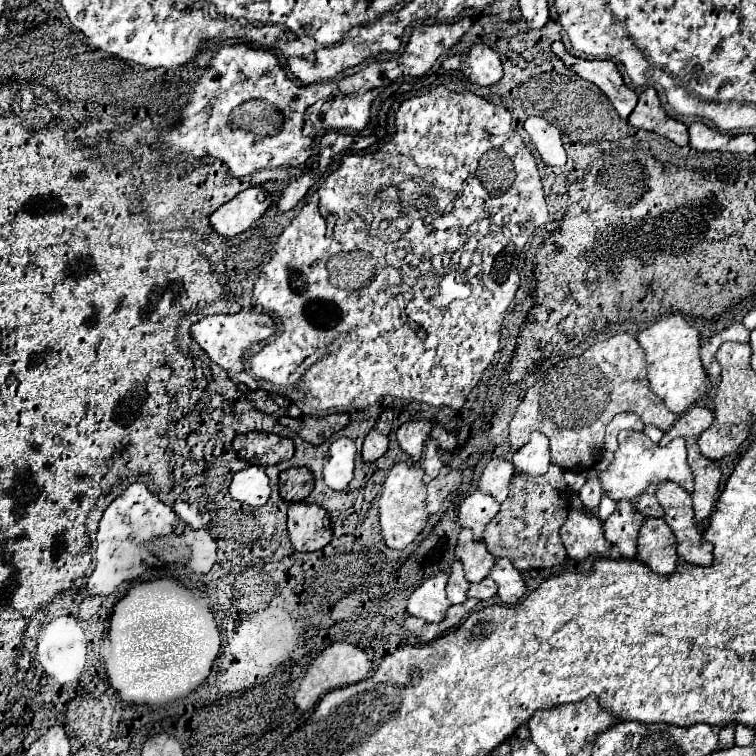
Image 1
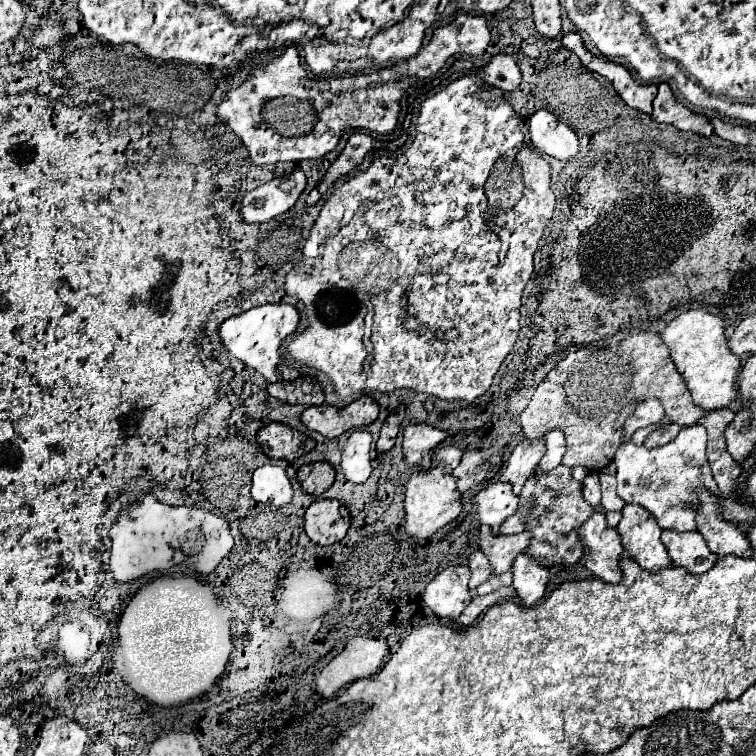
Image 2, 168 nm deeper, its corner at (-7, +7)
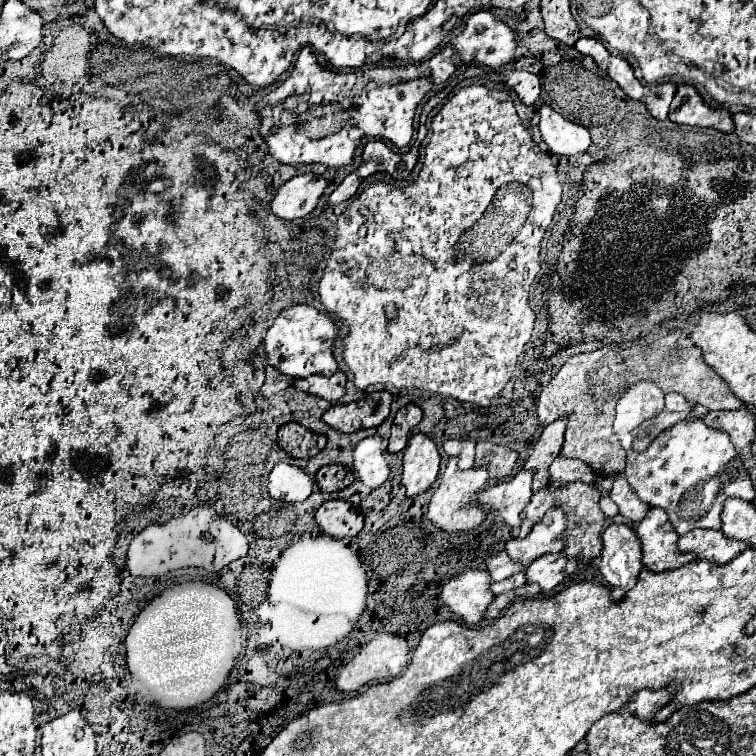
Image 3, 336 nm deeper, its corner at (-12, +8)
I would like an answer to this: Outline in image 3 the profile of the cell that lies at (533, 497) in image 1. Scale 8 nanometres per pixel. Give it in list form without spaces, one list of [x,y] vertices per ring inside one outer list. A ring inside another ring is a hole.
[[[572,481],[572,483],[564,483],[564,485],[546,485],[540,491],[536,491],[530,499],[530,503],[526,505],[526,511],[522,513],[522,525],[520,525],[520,533],[518,537],[524,539],[528,535],[528,531],[538,523],[538,519],[554,509],[560,507],[566,515],[566,531],[564,531],[564,549],[562,555],[572,557],[572,559],[580,559],[580,561],[590,561],[600,557],[602,551],[602,543],[600,543],[600,531],[604,531],[606,527],[606,517],[600,511],[598,505],[598,489],[590,483],[582,483],[582,481]]]

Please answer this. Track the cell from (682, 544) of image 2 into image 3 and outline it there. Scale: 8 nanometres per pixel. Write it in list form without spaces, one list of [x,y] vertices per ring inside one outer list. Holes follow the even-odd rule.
[[[692,529],[678,539],[678,549],[682,553],[694,553],[700,561],[712,561],[724,565],[744,551],[744,543],[726,539],[720,531],[712,529]]]

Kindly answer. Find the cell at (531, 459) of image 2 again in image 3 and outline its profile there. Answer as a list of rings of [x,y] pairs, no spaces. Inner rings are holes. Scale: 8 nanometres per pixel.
[[[558,419],[550,425],[546,425],[538,437],[538,441],[534,443],[528,459],[524,461],[524,469],[534,471],[534,481],[532,481],[532,489],[538,491],[548,483],[548,467],[552,463],[552,459],[556,459],[556,455],[562,449],[562,441],[564,441],[564,429],[566,429],[566,421]]]

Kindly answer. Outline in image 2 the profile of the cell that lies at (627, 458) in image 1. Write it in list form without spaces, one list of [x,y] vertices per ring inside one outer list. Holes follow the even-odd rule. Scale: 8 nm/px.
[[[701,424],[685,426],[679,436],[659,448],[645,448],[645,446],[635,446],[633,442],[623,442],[615,454],[615,464],[617,464],[617,494],[627,502],[627,504],[639,504],[647,508],[655,518],[657,524],[663,530],[677,530],[677,532],[687,532],[687,530],[697,530],[695,516],[699,510],[699,496],[697,490],[705,488],[709,492],[717,492],[719,488],[715,486],[713,472],[709,466],[709,460],[705,456],[705,446],[707,446],[707,432]]]

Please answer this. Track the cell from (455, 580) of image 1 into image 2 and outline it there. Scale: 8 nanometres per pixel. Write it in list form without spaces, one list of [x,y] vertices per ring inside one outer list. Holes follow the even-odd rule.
[[[477,550],[469,556],[469,568],[471,568],[471,580],[469,580],[471,590],[475,590],[481,582],[485,582],[493,574],[491,564],[489,564],[487,556],[481,550]]]

